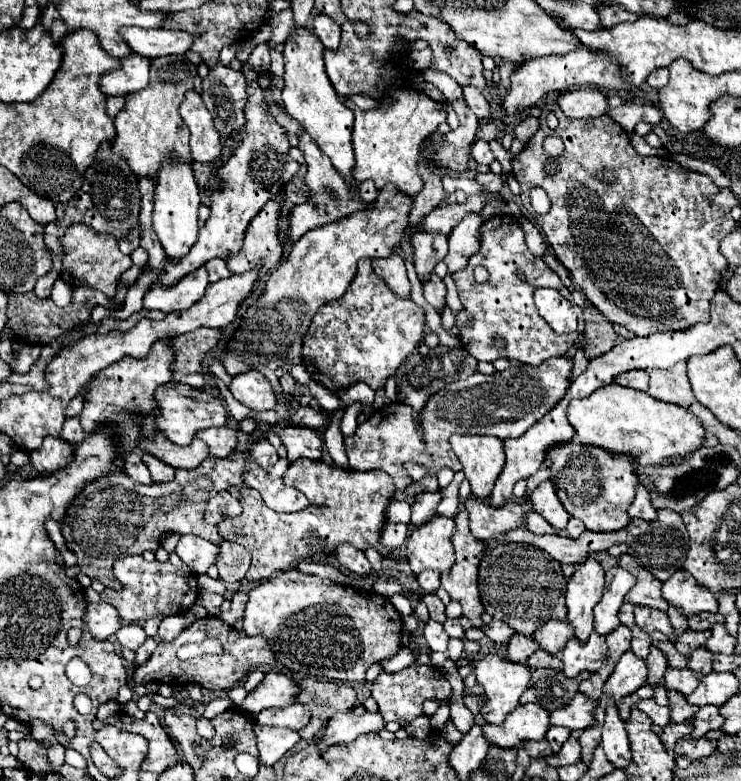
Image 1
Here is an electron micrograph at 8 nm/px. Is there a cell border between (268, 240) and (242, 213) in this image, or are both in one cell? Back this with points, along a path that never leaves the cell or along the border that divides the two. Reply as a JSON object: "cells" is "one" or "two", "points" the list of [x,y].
{"cells":"two","points":[[224,259],[227,257],[227,254],[238,252],[242,248],[243,238],[250,221],[258,215],[268,201],[272,200]]}

